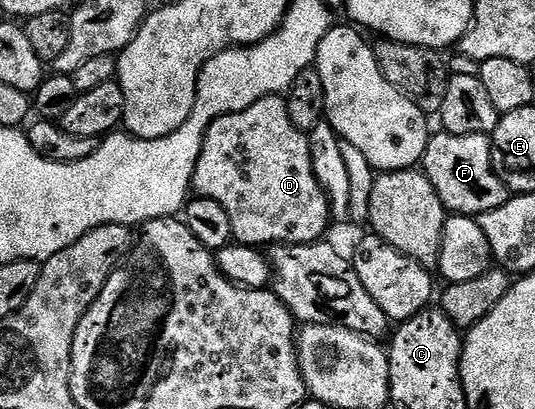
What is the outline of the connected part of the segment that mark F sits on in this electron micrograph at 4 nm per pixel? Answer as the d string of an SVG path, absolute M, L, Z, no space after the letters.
M438 130L431 135L422 156L421 171L426 173L428 182L440 194L440 202L447 213L456 216L483 216L488 210L505 206L512 193L506 183L496 174L490 153L491 137L480 134L452 134Z

